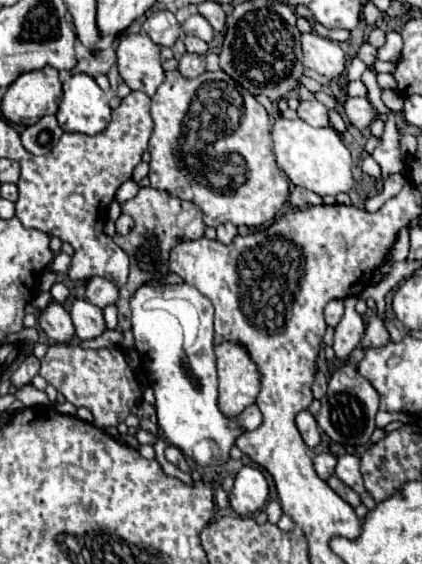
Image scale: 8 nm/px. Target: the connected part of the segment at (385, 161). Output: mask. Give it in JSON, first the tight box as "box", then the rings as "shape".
{"box":[372,113,404,175],"shape":[[[388,113],[388,123],[384,129],[384,135],[380,139],[380,145],[372,153],[374,161],[382,167],[384,175],[400,173],[404,169],[404,157],[398,147],[398,129],[394,125],[394,113]]]}

